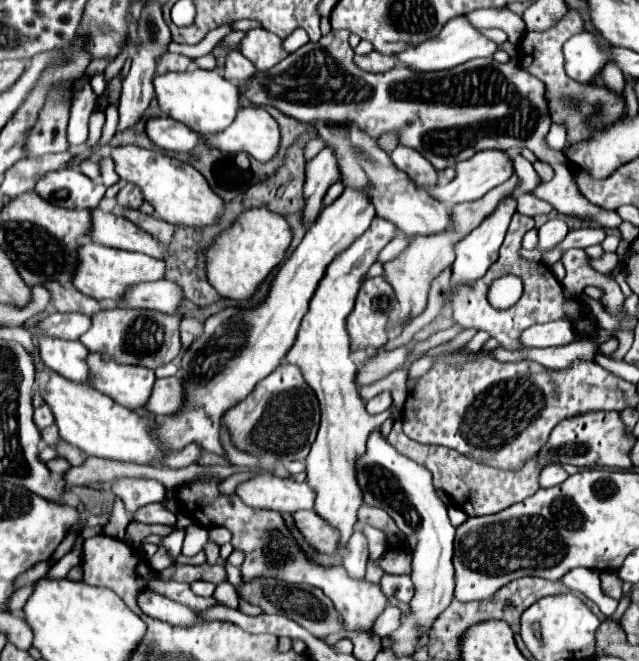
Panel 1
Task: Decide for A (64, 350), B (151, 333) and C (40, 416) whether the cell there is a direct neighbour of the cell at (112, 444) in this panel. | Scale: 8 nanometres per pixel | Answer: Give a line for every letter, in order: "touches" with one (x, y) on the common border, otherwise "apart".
A: touches (68, 378)
B: apart
C: touches (51, 412)

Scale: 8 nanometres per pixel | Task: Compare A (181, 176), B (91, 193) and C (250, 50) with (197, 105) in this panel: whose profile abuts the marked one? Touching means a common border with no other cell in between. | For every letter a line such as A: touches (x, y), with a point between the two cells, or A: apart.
A: apart
B: apart
C: apart

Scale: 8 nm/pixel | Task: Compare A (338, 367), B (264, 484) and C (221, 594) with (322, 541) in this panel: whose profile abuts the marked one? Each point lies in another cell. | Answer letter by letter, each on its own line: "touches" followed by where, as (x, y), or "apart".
A: touches (331, 526)
B: touches (301, 509)
C: apart

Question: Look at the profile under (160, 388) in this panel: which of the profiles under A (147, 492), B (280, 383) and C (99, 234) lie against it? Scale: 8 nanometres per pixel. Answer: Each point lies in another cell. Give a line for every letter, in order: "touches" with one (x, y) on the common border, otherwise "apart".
A: apart
B: apart
C: apart

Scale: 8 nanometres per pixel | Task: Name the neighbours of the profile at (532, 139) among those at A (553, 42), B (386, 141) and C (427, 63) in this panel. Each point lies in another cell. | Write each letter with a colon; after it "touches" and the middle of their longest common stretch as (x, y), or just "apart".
A: touches (544, 85)
B: touches (390, 130)
C: touches (443, 69)

